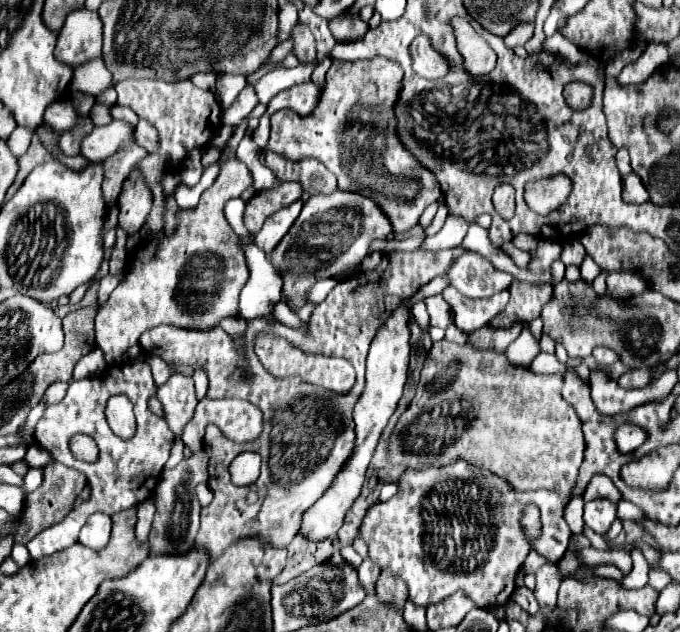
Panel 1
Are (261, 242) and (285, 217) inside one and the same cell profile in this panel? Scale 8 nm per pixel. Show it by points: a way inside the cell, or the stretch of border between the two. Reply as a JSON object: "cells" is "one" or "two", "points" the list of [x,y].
{"cells":"one","points":[[281,228]]}

